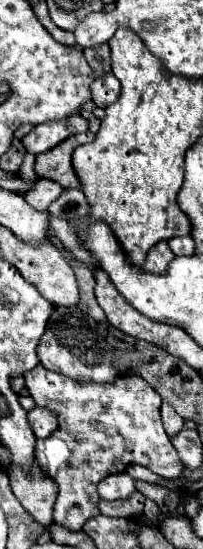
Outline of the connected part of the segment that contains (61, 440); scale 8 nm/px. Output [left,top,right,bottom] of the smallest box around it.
[24,364,184,530]

